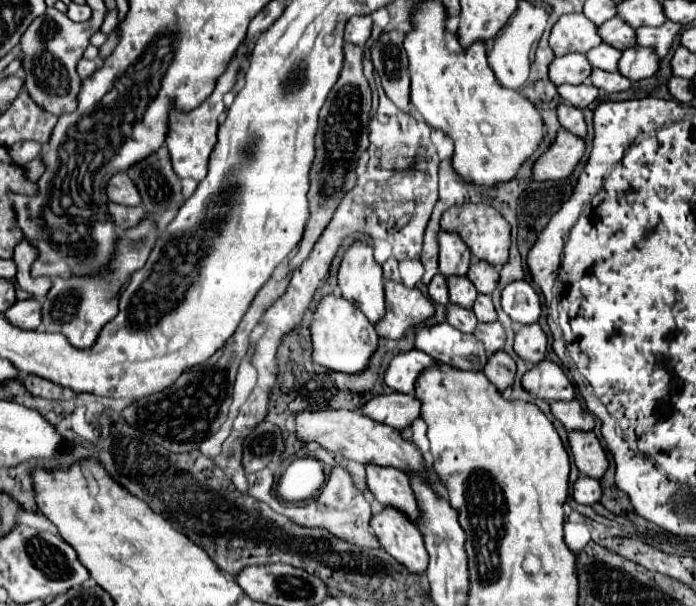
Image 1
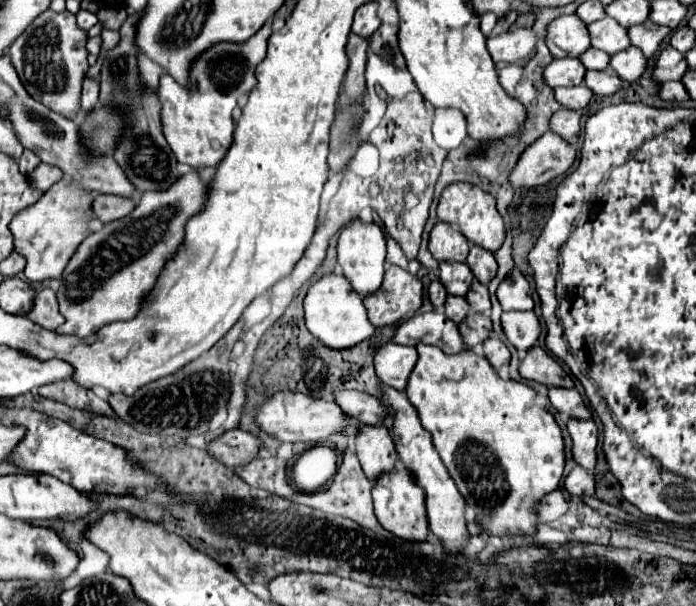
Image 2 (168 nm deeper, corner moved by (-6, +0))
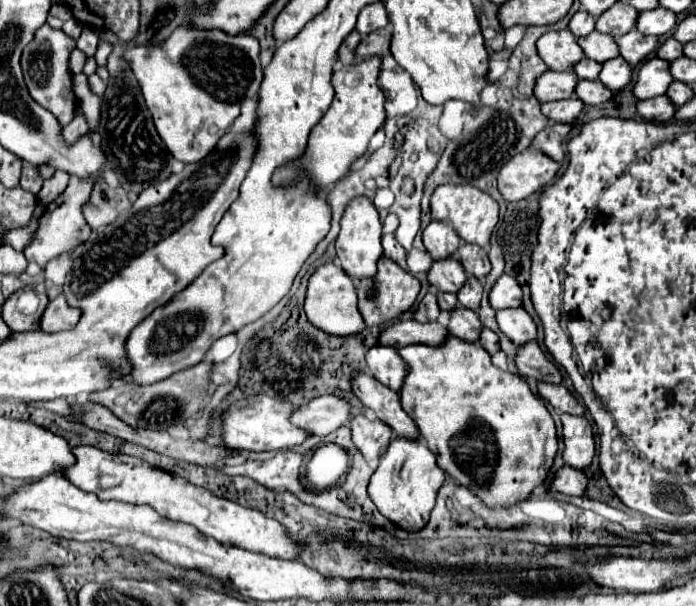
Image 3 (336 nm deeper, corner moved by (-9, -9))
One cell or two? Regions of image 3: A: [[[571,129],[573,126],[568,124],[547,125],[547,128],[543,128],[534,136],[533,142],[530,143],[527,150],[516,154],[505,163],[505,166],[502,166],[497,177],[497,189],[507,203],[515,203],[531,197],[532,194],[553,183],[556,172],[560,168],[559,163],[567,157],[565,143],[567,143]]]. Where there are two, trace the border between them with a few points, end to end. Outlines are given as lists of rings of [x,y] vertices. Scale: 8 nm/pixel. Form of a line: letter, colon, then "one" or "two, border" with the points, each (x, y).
A: two, border (529, 147), (545, 153), (558, 163)

